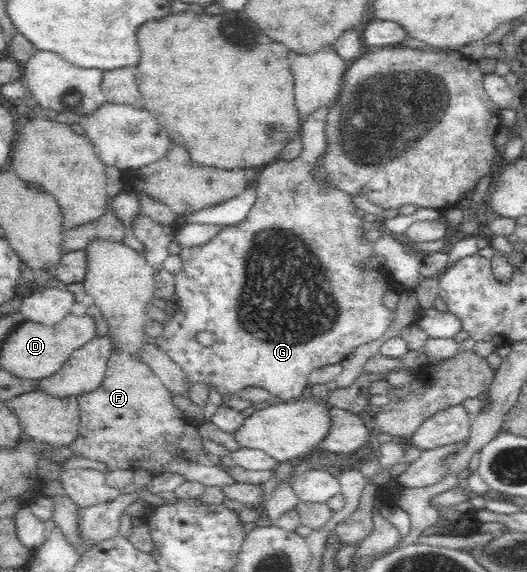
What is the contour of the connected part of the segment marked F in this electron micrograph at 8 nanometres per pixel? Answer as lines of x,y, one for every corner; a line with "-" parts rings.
93,239
84,249
86,258
86,278
84,288
86,294
94,299
93,308
104,317
108,324
107,336
110,339
112,350
106,365
103,383
92,392
77,396
79,404
79,435
74,442
67,445
70,451
78,457
92,461
106,463
107,470
150,470
154,475
164,472
181,474
184,480
199,482
204,486
223,487
234,479
204,448
204,439
198,433
198,426
180,411
172,401
173,394
165,388
162,381
154,371
140,359
142,344
150,342
151,338
144,331
145,322
150,320
147,309
154,299
156,270
134,249
122,241
108,241
106,239

